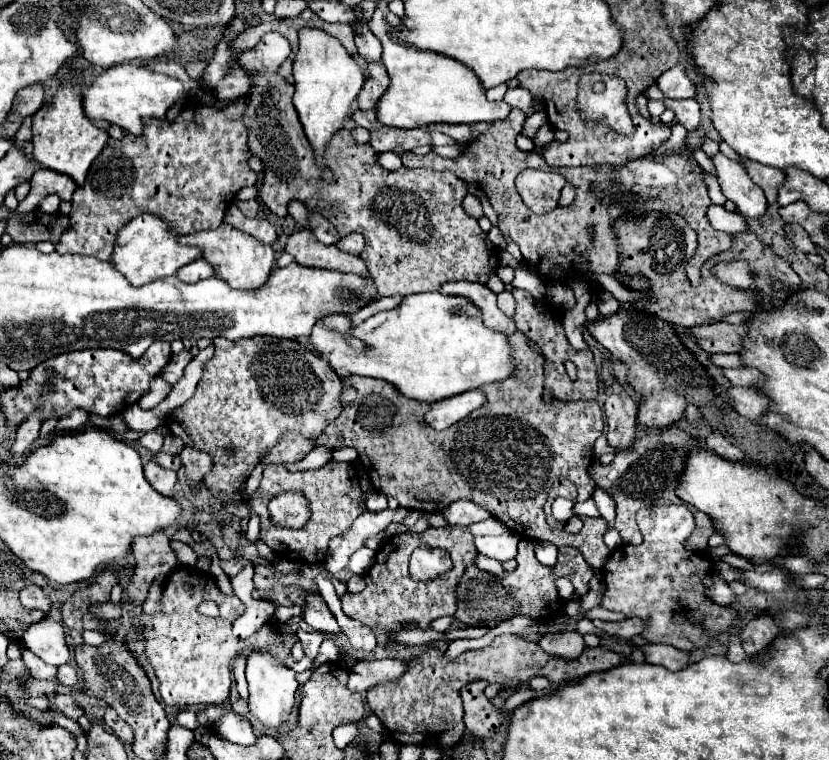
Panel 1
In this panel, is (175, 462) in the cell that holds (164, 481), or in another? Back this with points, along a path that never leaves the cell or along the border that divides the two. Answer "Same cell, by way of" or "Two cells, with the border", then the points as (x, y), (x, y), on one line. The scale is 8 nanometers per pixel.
Two cells, with the border (151, 459), (154, 461), (154, 463), (160, 465), (160, 467), (164, 467), (164, 469), (172, 469), (172, 471), (176, 472)

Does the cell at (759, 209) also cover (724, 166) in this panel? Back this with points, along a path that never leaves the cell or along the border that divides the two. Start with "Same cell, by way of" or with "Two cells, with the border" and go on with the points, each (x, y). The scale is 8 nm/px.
Same cell, by way of (746, 203)

